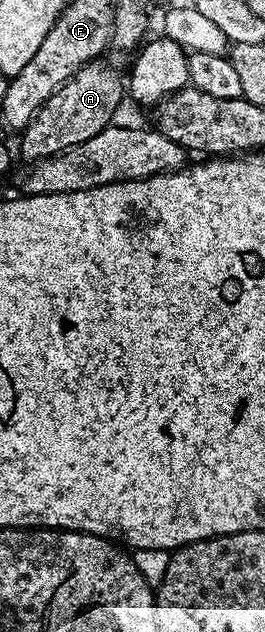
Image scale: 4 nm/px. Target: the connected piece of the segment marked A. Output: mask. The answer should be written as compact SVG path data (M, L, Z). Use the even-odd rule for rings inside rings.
M104 60L88 62L78 72L74 72L71 80L64 83L60 89L55 90L50 96L50 100L46 100L40 105L40 110L32 118L32 121L24 127L20 138L20 154L24 160L28 162L37 162L43 158L53 158L54 155L62 153L64 150L74 148L78 144L82 144L86 140L90 140L90 136L98 136L98 132L102 132L107 126L113 125L116 109L120 106L120 101L126 98L126 82L120 74L112 66L107 66Z

